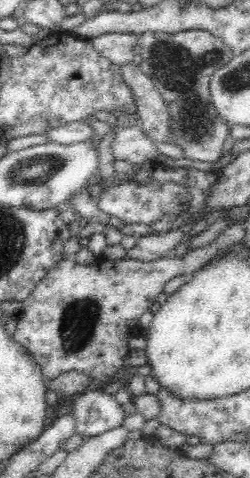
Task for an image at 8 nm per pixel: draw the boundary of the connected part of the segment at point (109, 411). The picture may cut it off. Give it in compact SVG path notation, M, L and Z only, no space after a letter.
M95 386L80 393L74 400L72 417L76 421L77 432L89 437L125 425L127 422L124 409L115 396Z

